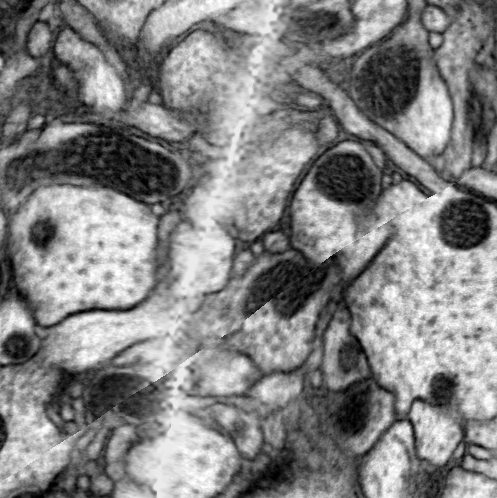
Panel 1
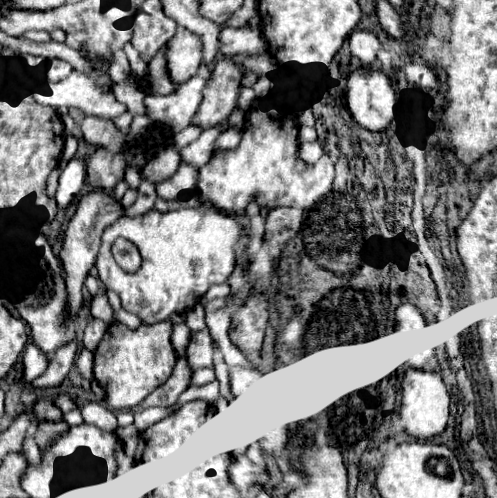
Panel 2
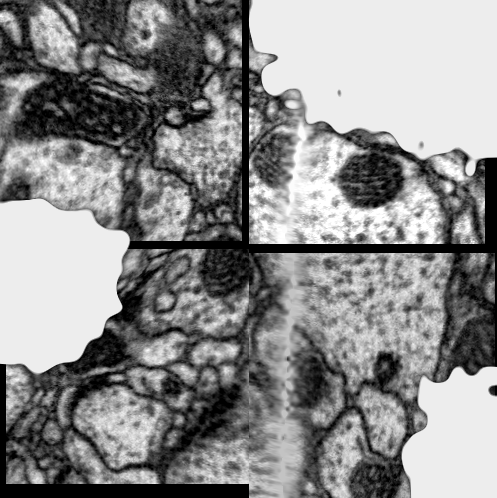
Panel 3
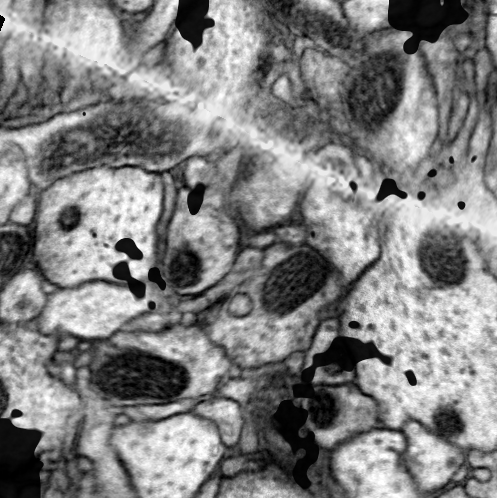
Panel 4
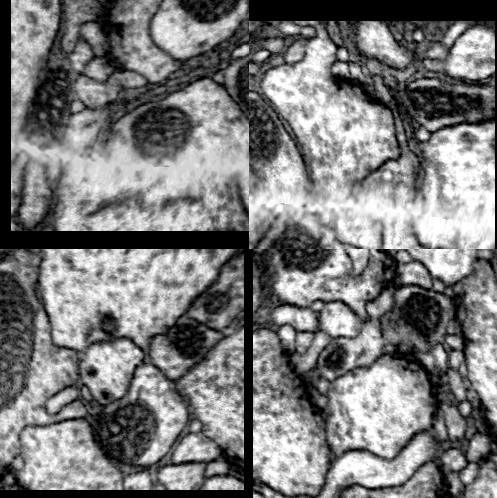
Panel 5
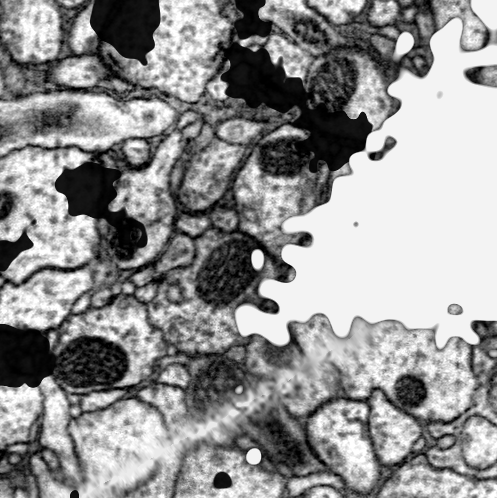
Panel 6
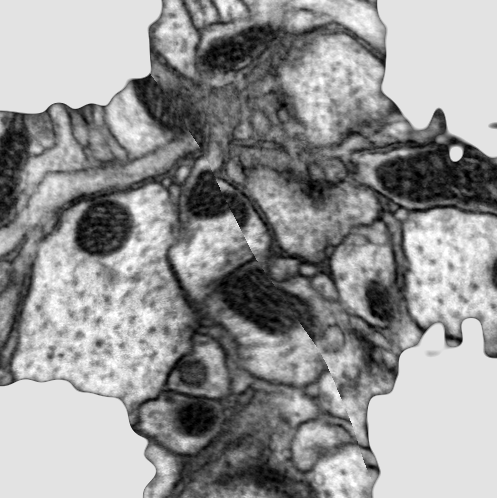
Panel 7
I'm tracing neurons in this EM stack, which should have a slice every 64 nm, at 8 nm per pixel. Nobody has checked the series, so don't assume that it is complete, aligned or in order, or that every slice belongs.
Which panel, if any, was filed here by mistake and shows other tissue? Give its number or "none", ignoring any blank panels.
2

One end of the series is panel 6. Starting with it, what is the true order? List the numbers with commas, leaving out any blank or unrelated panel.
6, 4, 7, 1, 3, 5

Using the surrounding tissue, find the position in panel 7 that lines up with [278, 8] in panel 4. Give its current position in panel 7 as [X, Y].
[262, 41]

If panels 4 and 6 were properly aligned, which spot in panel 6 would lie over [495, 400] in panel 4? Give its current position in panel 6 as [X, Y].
[456, 356]

